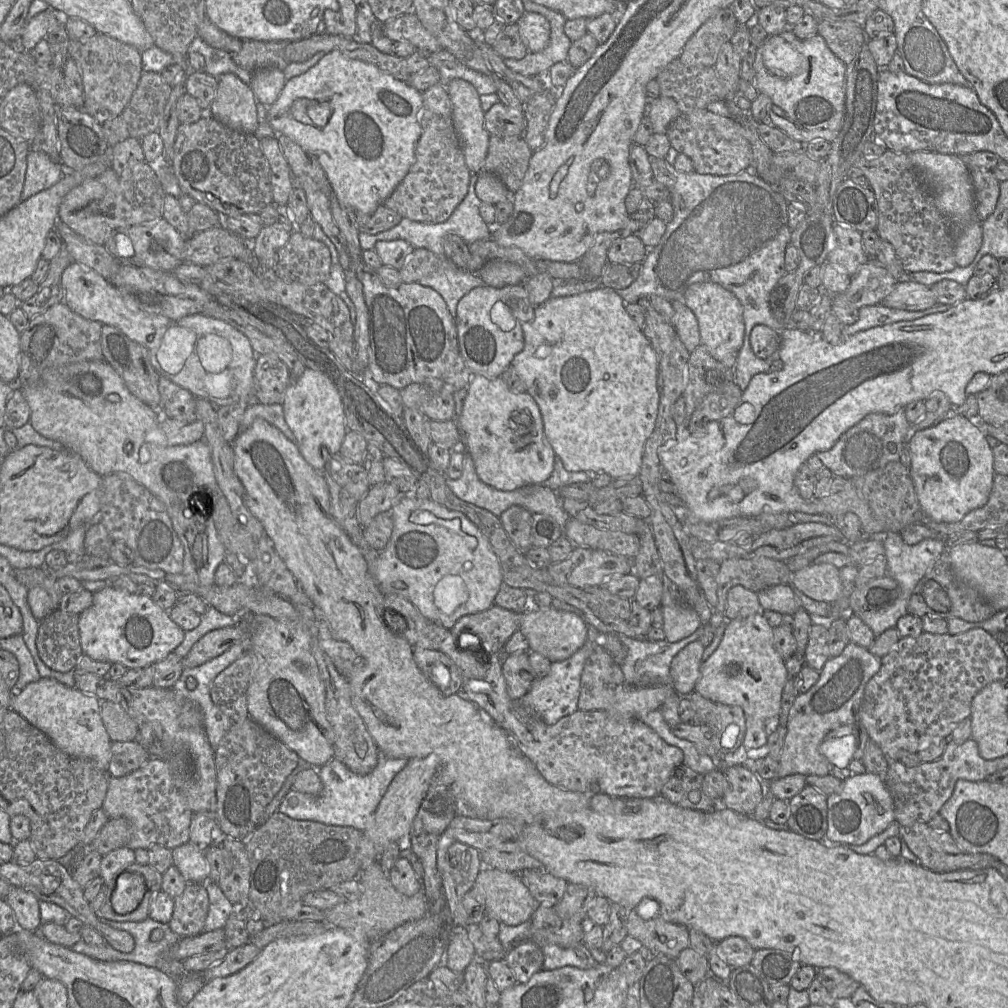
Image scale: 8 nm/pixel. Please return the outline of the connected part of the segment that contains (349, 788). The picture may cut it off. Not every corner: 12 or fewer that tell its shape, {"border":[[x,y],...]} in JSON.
{"border":[[379,750],[358,775],[333,758],[315,770],[319,795],[291,789],[277,811],[295,820],[373,826],[407,762]]}

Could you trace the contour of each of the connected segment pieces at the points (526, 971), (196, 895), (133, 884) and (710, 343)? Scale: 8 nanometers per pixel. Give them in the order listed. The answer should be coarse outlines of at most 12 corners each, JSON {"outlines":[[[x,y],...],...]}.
{"outlines":[[[529,940],[504,960],[517,982],[543,970],[541,947]],[[188,882],[174,898],[169,925],[183,938],[204,932],[209,896]],[[126,869],[116,878],[111,904],[132,912],[146,892],[144,877]],[[719,284],[687,287],[701,345],[734,369],[743,345],[743,306]]]}

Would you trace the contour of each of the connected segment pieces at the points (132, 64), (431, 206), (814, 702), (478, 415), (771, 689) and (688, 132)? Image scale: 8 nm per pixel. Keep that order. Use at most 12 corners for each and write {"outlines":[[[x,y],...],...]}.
{"outlines":[[[103,33],[70,39],[83,109],[102,125],[130,103],[141,52]],[[446,87],[421,94],[415,162],[383,205],[437,224],[472,172]],[[852,642],[790,709],[776,779],[832,774],[824,739],[870,737],[858,720],[880,657]],[[473,375],[457,425],[480,480],[545,484],[556,454],[528,392]],[[761,611],[727,621],[694,692],[743,709],[759,758],[786,677]],[[707,109],[680,113],[665,133],[694,172],[751,168],[734,119]]]}

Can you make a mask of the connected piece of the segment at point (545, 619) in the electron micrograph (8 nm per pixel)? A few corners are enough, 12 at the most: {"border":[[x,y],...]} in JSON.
{"border":[[551,606],[523,612],[530,652],[554,663],[585,644],[579,615]]}

